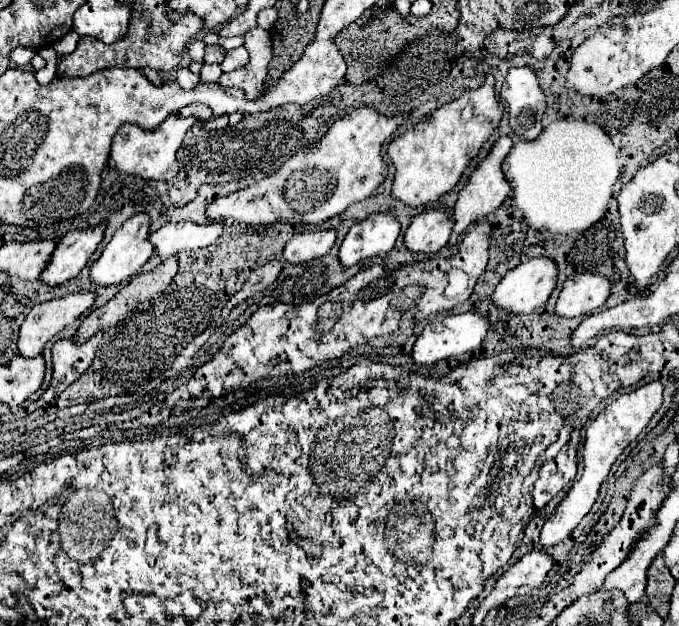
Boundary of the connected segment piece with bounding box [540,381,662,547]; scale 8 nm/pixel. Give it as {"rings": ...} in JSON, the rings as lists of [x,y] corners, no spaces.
{"rings":[[[650,381],[650,383],[642,385],[642,387],[638,387],[636,391],[624,393],[618,399],[614,399],[588,425],[586,439],[584,439],[584,449],[582,449],[582,459],[584,459],[582,477],[572,483],[570,491],[558,503],[556,511],[546,519],[546,523],[542,527],[542,533],[540,533],[540,541],[542,541],[544,547],[556,545],[562,539],[566,539],[570,535],[570,531],[582,521],[582,517],[592,509],[592,505],[594,505],[594,501],[598,497],[598,489],[600,489],[602,481],[608,477],[608,471],[610,471],[612,463],[624,451],[624,447],[630,445],[642,433],[642,429],[648,425],[648,421],[660,409],[660,405],[662,405],[662,383],[660,381]]]}

